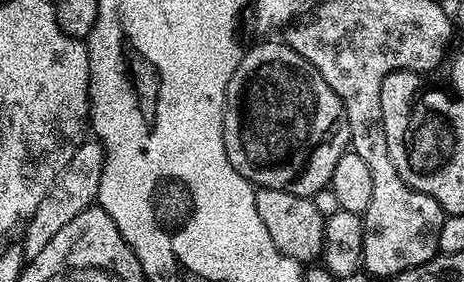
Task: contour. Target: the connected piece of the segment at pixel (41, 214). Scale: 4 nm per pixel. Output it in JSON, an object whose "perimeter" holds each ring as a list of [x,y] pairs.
{"perimeter":[[[82,142],[81,146],[75,149],[71,161],[67,161],[63,173],[55,180],[47,197],[43,197],[33,216],[24,224],[25,240],[22,241],[21,247],[25,250],[23,255],[26,260],[34,259],[39,253],[43,253],[43,245],[47,245],[47,241],[51,241],[51,237],[55,237],[55,233],[59,233],[59,229],[67,225],[67,221],[75,221],[79,213],[97,203],[97,190],[105,164],[105,148],[100,142],[89,142]]]}

